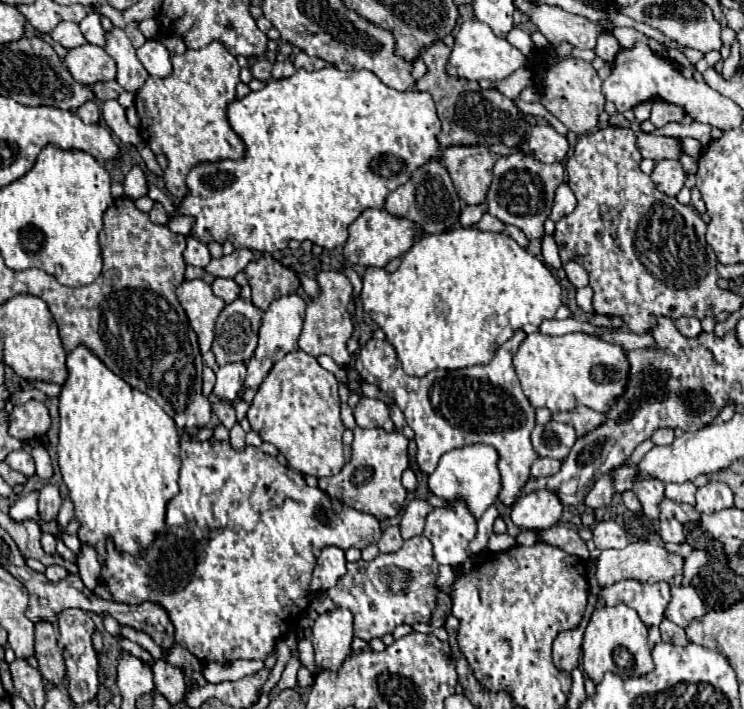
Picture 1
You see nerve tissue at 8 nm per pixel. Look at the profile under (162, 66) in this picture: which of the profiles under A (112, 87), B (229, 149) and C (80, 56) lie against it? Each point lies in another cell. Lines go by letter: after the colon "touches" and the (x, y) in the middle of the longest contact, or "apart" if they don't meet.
A: apart
B: touches (169, 74)
C: apart

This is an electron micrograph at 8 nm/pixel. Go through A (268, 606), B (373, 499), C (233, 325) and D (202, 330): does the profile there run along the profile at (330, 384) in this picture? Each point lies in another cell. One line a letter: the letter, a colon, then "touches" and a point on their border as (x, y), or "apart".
A: touches (295, 470)
B: touches (336, 471)
C: apart
D: apart

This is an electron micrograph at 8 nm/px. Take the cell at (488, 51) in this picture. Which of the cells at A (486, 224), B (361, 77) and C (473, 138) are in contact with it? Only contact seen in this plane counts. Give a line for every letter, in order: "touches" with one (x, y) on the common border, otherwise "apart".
A: apart
B: apart
C: touches (469, 79)

